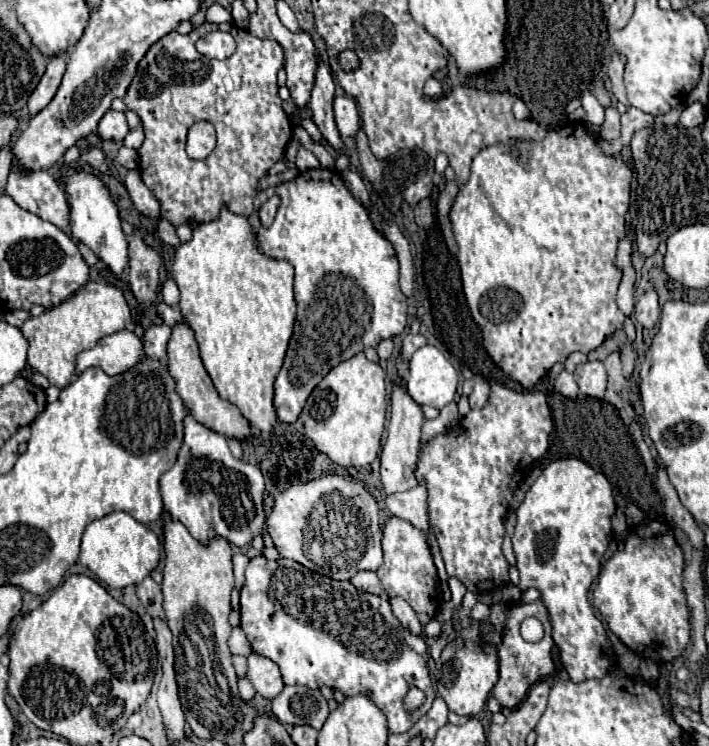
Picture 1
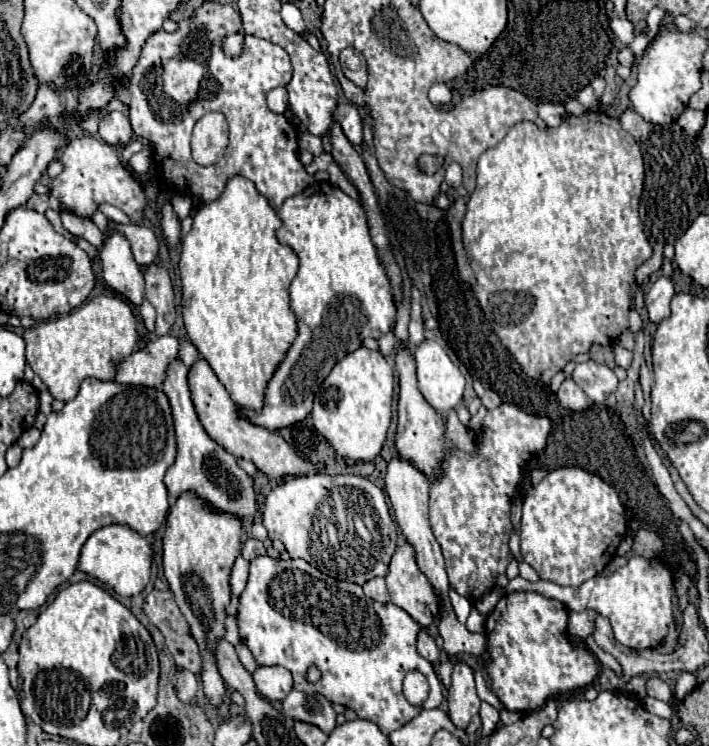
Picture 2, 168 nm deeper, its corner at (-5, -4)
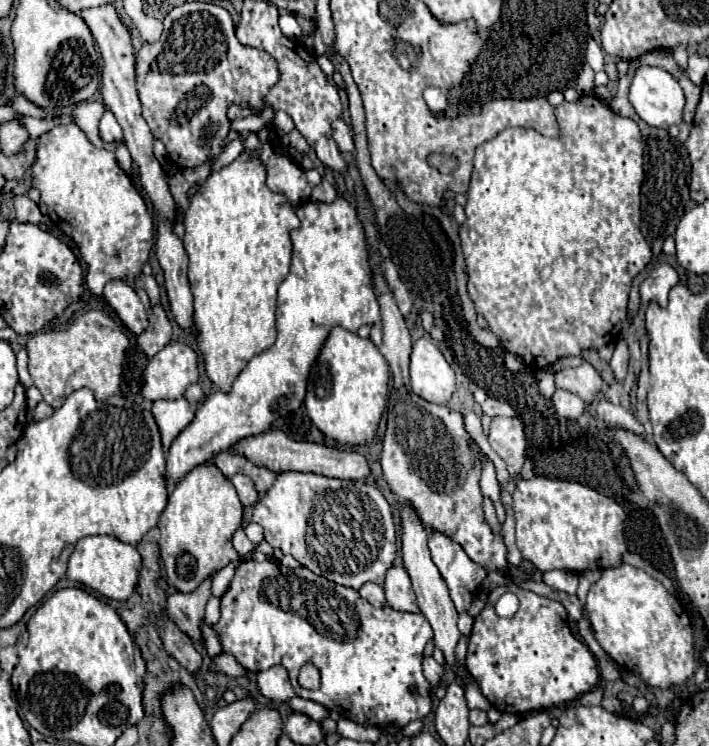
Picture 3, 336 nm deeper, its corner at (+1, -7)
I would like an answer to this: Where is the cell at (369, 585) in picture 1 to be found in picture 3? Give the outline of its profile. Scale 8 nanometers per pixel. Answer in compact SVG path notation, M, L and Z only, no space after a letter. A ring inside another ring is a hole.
M366 583L362 589L360 589L360 595L372 603L374 607L384 607L386 605L386 597L384 597L384 589L376 583Z

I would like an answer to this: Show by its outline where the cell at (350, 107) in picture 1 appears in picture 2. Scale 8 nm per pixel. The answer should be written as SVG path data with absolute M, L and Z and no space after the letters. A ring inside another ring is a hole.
M338 104L336 108L336 120L342 126L346 138L358 146L362 142L362 118L354 104Z

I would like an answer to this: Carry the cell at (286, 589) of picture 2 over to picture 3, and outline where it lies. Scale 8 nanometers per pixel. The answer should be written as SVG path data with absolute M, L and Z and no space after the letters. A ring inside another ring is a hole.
M252 559L242 561L220 599L220 621L212 629L220 637L222 653L232 655L244 669L258 673L282 663L290 673L296 695L314 699L328 711L338 711L354 723L372 727L396 723L404 727L410 721L424 719L432 709L430 683L422 673L422 651L432 641L432 627L424 615L394 611L388 605L376 609L358 591L318 577L306 567L288 569L268 559L262 563ZM306 663L312 663L320 671L320 687L316 691L298 685L300 667Z

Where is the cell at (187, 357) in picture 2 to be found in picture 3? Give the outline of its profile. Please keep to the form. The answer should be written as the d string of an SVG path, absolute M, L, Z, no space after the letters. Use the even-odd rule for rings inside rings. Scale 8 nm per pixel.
M196 383L196 385L190 385L188 391L186 391L186 399L188 399L188 403L190 403L192 407L198 407L198 403L204 399L202 387L200 387L198 383Z

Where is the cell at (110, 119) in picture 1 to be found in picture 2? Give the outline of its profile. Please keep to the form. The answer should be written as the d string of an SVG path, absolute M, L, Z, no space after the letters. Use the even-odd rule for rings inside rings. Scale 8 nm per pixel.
M108 112L98 124L98 134L110 146L126 146L134 136L130 120L122 112Z

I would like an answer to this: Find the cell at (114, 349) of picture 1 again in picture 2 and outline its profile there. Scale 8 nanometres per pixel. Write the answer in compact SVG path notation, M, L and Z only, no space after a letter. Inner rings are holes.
M170 334L152 338L144 348L114 362L114 380L120 384L160 388L170 360L178 358L178 340Z

